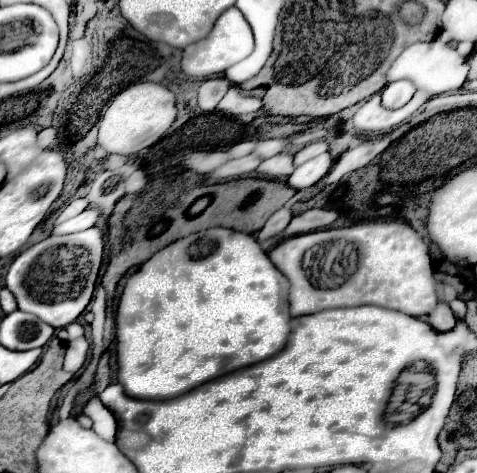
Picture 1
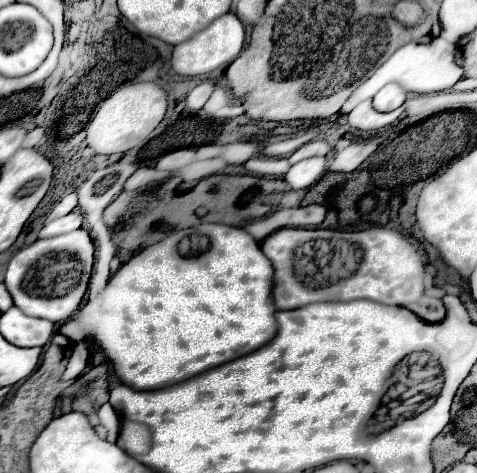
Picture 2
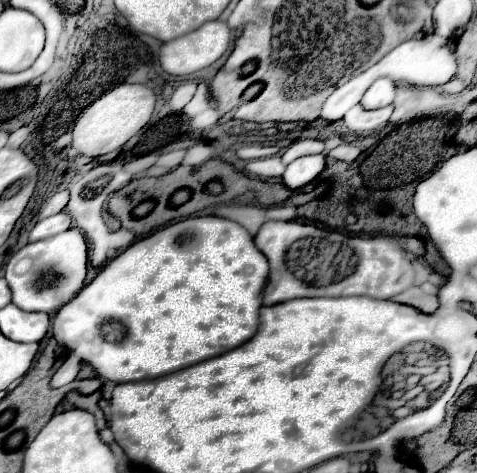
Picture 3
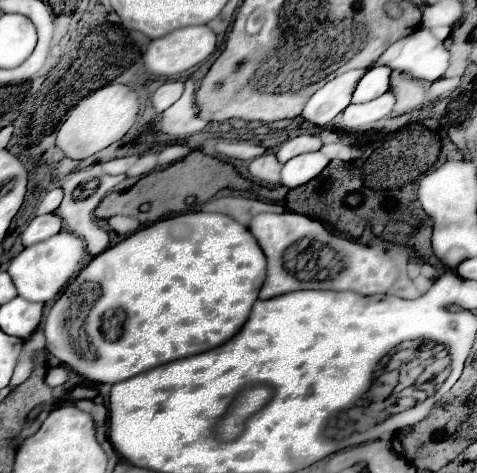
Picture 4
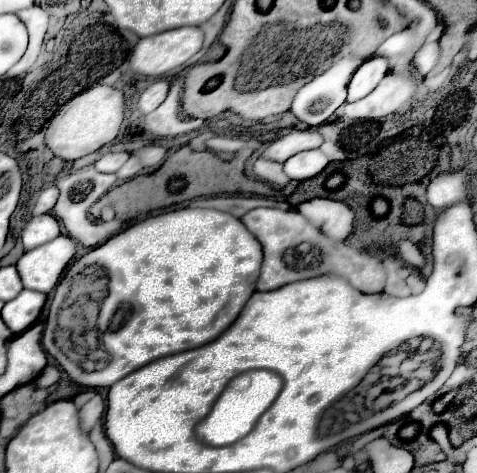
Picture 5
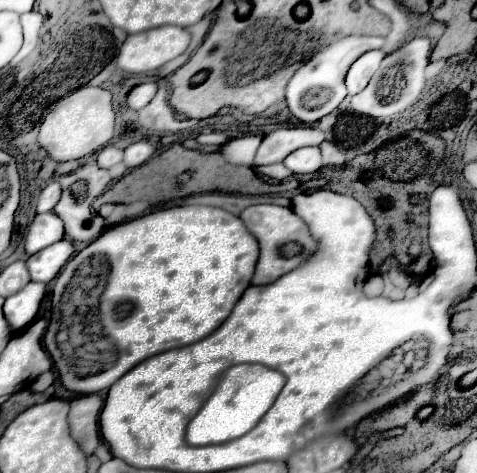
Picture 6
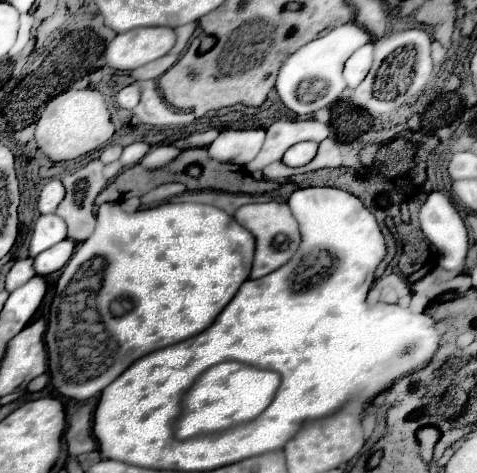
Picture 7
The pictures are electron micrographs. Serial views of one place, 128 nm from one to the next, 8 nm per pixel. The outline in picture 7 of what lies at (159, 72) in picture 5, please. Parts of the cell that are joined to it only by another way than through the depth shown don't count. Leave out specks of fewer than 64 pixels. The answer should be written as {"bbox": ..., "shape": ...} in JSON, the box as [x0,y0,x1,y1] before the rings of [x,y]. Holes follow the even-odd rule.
{"bbox":[102,28,176,72],"shape":[[[134,28],[116,34],[114,40],[106,44],[102,56],[110,68],[128,72],[164,56],[174,42],[176,34],[172,28]]]}

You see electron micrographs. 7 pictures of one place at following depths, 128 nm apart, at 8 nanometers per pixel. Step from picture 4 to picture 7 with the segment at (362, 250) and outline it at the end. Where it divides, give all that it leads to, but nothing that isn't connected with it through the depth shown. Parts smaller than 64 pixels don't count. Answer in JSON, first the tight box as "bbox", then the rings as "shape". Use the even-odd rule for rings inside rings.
{"bbox":[234,202,300,278],"shape":[[[266,202],[266,204],[244,204],[234,212],[234,220],[242,224],[246,230],[252,232],[256,238],[256,254],[254,254],[254,266],[250,272],[250,278],[262,278],[276,268],[284,266],[294,252],[298,250],[300,244],[300,232],[298,232],[298,222],[292,216],[288,204],[280,202]]]}

